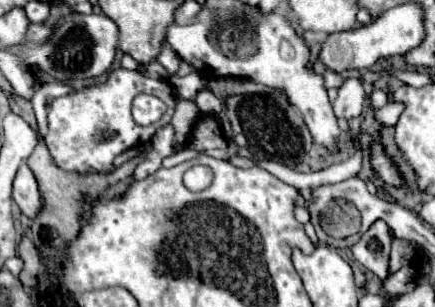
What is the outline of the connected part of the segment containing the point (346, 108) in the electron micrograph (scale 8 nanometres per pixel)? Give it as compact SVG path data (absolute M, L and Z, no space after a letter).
M349 77L345 79L345 83L339 87L339 95L333 103L335 115L337 117L357 117L363 111L363 101L365 101L365 91L363 91L363 83L357 77Z

